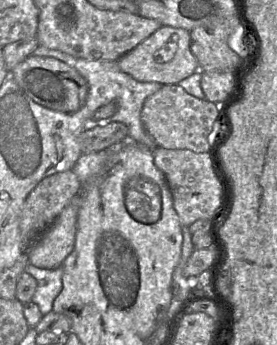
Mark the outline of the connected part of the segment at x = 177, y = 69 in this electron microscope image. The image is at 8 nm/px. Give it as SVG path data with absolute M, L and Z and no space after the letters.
M161 26L151 36L117 60L121 71L139 82L156 82L161 85L178 84L199 71L199 63L190 50L189 31Z

